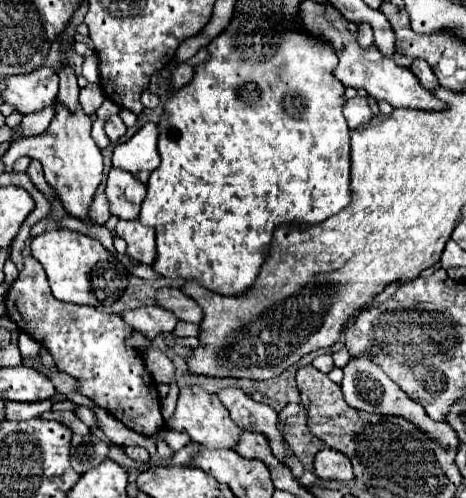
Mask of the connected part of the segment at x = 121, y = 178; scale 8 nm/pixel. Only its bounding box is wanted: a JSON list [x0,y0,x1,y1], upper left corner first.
[105,168,147,220]

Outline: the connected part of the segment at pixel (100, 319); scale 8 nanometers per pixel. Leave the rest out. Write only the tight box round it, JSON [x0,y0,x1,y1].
[5,256,165,436]

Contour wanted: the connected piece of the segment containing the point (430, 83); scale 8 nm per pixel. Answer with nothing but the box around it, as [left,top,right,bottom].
[411,60,439,90]

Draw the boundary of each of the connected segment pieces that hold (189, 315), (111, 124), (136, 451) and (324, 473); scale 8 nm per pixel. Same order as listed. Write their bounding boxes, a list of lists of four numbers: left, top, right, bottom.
[[155,288,203,324],[105,114,127,142],[125,448,149,464],[313,448,353,482]]

